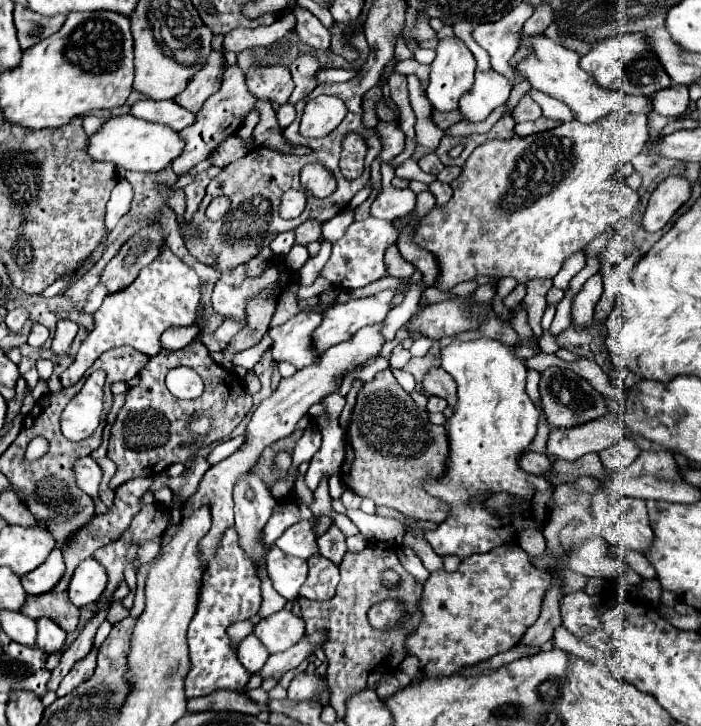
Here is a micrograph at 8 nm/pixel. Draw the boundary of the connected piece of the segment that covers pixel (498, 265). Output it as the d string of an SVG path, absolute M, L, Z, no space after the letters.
M613 111L611 115L603 117L603 119L597 119L595 123L579 123L577 119L569 121L569 123L561 123L559 127L555 129L549 129L549 131L543 131L543 133L535 133L535 135L529 135L529 137L511 137L507 141L489 141L489 143L483 143L479 145L471 155L469 159L465 161L463 165L463 173L451 183L453 187L453 197L449 199L447 205L443 207L433 207L427 217L421 221L417 233L415 233L415 241L425 247L427 251L431 251L437 259L439 259L439 267L441 267L441 275L437 279L437 287L439 289L451 289L455 287L457 283L461 281L471 281L475 279L477 275L499 275L499 277L513 277L517 279L519 283L527 283L531 279L553 279L559 269L563 267L563 261L575 253L581 253L585 251L585 247L595 239L599 237L605 229L613 227L615 223L619 223L621 219L629 217L639 201L639 195L637 191L629 189L623 181L617 179L617 171L619 167L625 163L625 161L631 161L641 149L643 145L647 143L649 139L649 131L647 131L647 115L633 115L633 113L617 113Z

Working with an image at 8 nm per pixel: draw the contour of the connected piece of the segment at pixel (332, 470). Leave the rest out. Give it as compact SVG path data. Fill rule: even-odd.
M339 393L327 395L327 399L319 401L325 407L325 413L315 417L315 425L323 435L321 449L313 455L309 471L305 475L305 483L311 491L317 489L319 481L331 475L339 475L339 467L343 465L343 439L345 431L339 425L339 415L345 407L345 397Z

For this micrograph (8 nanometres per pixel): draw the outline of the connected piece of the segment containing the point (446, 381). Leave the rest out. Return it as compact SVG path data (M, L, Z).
M441 367L431 369L425 379L423 379L423 389L427 395L437 395L443 397L451 411L455 411L455 401L457 401L457 383L455 379L451 379Z

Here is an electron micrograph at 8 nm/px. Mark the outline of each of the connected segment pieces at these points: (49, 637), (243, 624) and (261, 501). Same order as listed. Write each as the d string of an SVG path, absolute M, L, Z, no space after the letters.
M39 619L37 623L37 647L47 653L61 653L65 631L51 619Z
M237 621L231 623L231 627L227 629L227 635L231 635L231 647L237 651L239 643L253 631L253 623L251 621Z
M251 471L235 485L233 499L235 499L235 531L239 535L239 545L243 547L243 551L247 551L259 575L259 567L263 565L267 555L267 547L261 543L261 529L271 517L277 501L273 499L271 491L263 485L263 481Z

